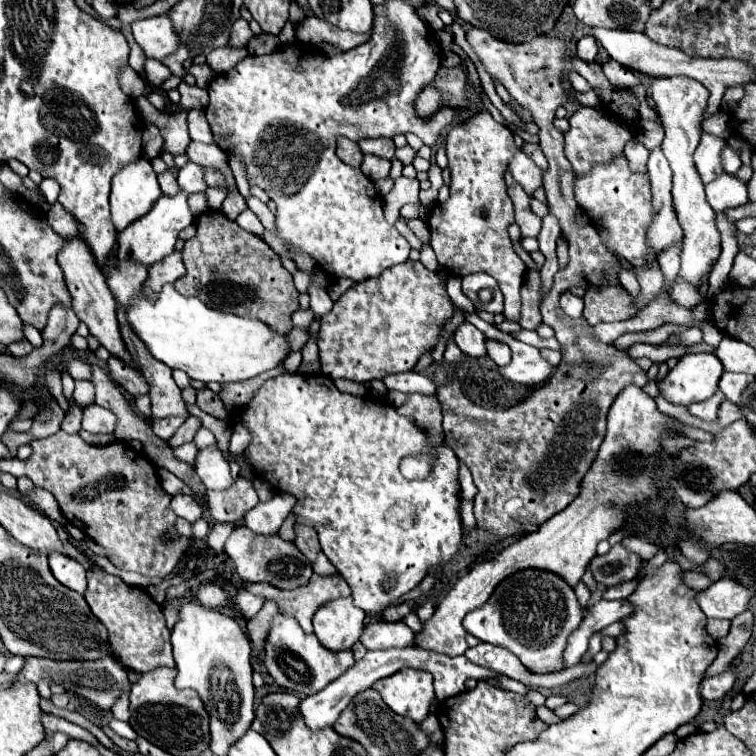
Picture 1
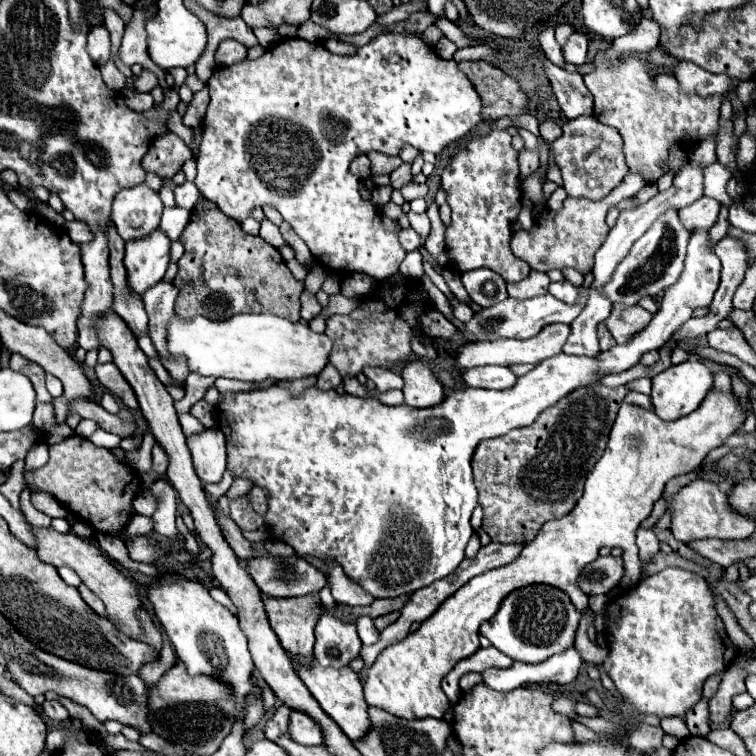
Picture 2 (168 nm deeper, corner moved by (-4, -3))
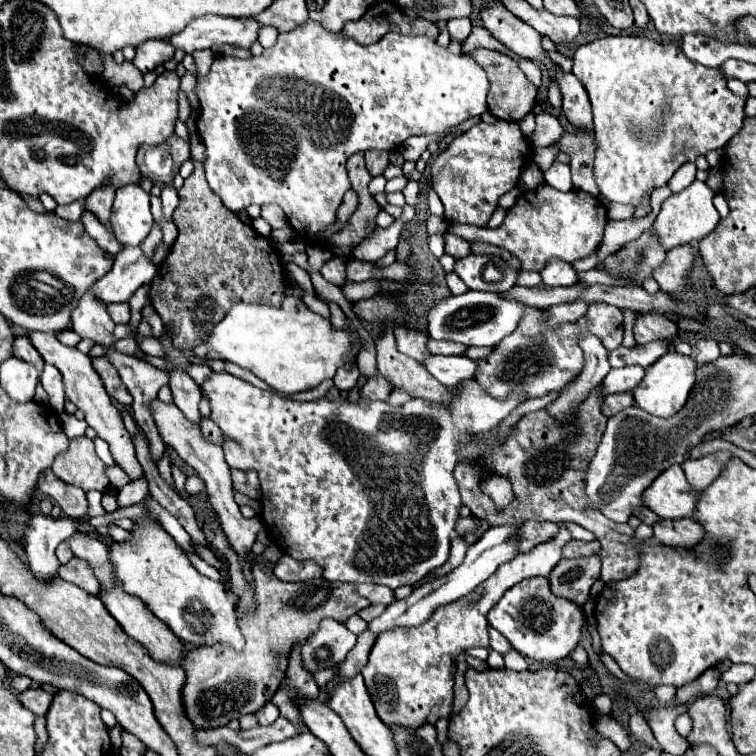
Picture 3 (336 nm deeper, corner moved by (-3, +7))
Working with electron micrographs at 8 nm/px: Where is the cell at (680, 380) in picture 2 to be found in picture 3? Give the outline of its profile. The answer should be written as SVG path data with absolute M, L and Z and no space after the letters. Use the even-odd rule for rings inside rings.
M671 350L647 368L643 382L633 390L635 404L639 408L643 408L645 412L653 414L653 416L671 418L673 414L677 414L685 406L687 396L689 396L689 392L691 392L691 388L697 380L695 374L697 374L695 358L693 356L683 356L683 354L677 354L677 352Z

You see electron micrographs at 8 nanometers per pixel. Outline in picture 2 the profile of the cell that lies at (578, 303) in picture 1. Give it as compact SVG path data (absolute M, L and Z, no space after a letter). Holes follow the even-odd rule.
M568 280L562 282L550 282L550 294L566 304L574 304L578 298L578 288L572 286Z

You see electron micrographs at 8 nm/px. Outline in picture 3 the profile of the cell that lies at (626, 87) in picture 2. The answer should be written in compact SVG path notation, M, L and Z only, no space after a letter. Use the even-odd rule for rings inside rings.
M605 36L605 38L599 38L599 40L593 40L589 44L583 44L577 48L575 56L573 56L573 74L583 82L587 94L589 94L589 100L591 100L591 106L593 106L593 122L595 122L595 138L597 138L597 156L595 156L595 178L597 178L597 186L601 190L601 194L611 200L611 202L621 202L621 204L635 204L639 206L641 204L641 198L647 190L651 188L659 188L663 184L667 184L673 176L673 172L689 162L689 160L695 160L697 154L707 154L711 150L717 150L717 148L723 148L743 126L743 98L735 96L729 92L727 84L725 84L725 78L721 76L721 72L717 68L705 68L701 64L695 64L691 60L687 60L681 52L681 48L677 48L675 44L659 44L655 40L649 40L649 38L643 38L643 36Z

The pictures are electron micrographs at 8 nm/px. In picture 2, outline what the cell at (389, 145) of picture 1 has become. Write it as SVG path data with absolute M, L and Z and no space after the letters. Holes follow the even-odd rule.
M368 152L368 158L372 162L372 174L390 174L402 164L400 156L384 156L380 152Z

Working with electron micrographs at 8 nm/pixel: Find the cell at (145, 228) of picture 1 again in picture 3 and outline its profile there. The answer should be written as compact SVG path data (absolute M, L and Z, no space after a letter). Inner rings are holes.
M123 246L113 260L113 268L93 284L93 292L107 304L127 302L139 286L151 284L155 274L157 266L139 246Z

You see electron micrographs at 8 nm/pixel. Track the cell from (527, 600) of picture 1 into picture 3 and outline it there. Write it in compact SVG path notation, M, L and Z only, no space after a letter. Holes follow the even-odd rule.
M527 578L505 592L505 596L487 614L489 626L503 634L509 644L529 660L553 662L571 654L579 644L581 628L585 624L583 610L567 598L555 598L547 578Z

